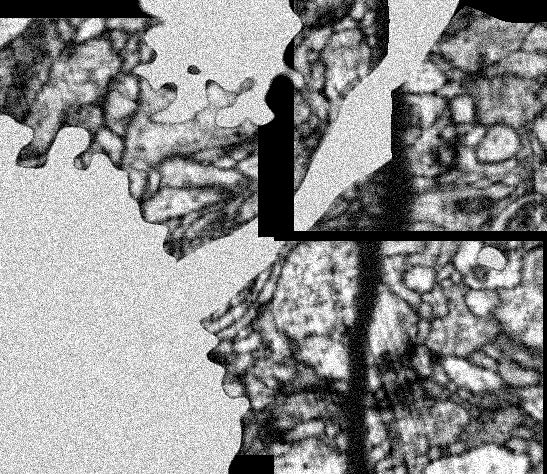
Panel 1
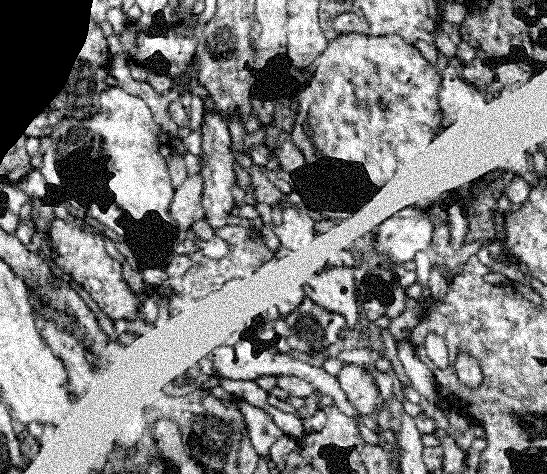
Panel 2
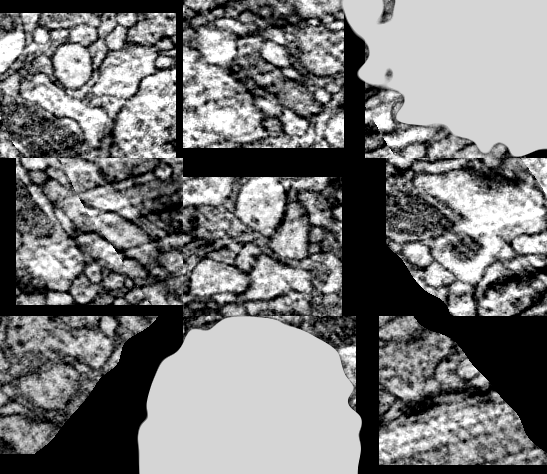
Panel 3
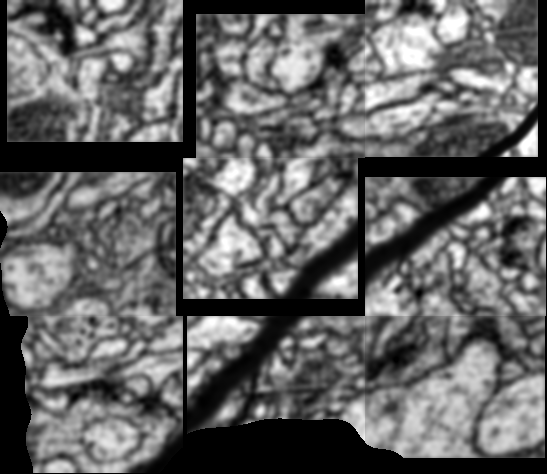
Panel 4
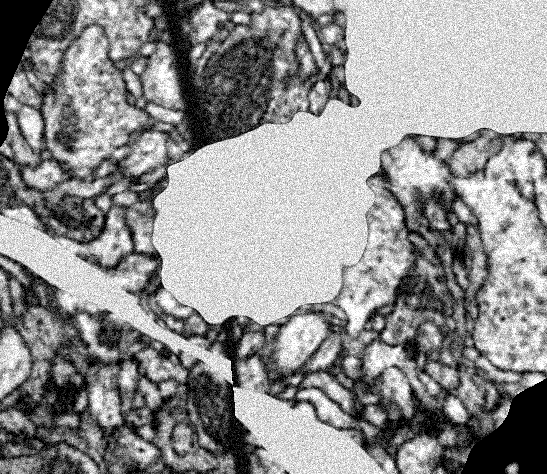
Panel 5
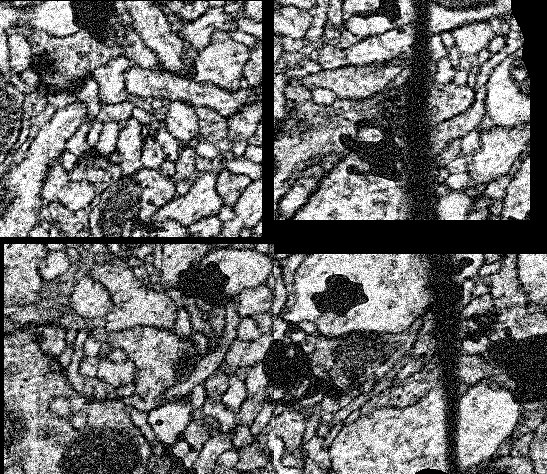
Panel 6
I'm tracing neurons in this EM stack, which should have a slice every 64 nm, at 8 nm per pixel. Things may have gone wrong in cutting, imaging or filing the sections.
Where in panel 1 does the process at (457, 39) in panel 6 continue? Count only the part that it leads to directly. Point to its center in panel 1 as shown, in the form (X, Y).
(501, 145)

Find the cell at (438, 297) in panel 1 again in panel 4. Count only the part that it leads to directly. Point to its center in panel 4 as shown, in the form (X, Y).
(483, 235)

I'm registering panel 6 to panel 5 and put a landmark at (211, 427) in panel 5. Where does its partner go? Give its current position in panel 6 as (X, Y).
(109, 213)

